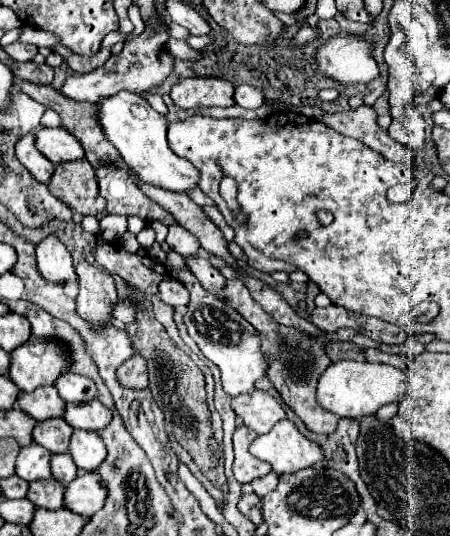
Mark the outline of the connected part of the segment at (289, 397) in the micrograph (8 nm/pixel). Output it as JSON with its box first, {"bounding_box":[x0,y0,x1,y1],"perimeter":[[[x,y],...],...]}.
{"bounding_box":[218,279,406,435],"perimeter":[[[226,279],[224,289],[220,289],[218,297],[222,301],[226,301],[228,305],[232,305],[260,335],[262,343],[260,349],[266,355],[268,361],[268,369],[266,369],[266,377],[272,381],[274,389],[280,393],[282,401],[304,421],[304,425],[314,431],[314,433],[322,433],[322,435],[330,435],[336,431],[338,425],[338,417],[332,417],[332,413],[324,413],[316,401],[316,383],[320,379],[320,375],[326,371],[326,367],[330,365],[330,359],[326,355],[326,345],[330,341],[350,341],[356,343],[360,349],[380,349],[386,353],[406,353],[404,345],[384,345],[384,343],[376,343],[364,335],[360,335],[354,329],[340,329],[336,333],[324,333],[322,337],[310,337],[294,327],[286,327],[276,323],[268,313],[264,313],[264,309],[252,299],[252,295],[248,293],[248,289],[244,287],[242,281],[238,279]]]}

